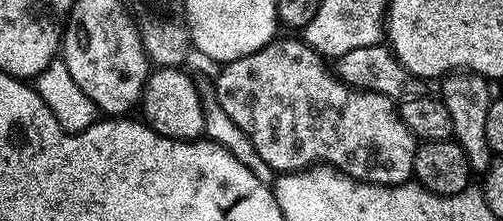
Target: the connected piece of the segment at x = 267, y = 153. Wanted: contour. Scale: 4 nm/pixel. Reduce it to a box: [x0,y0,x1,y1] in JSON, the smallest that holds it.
[214,37,418,186]

